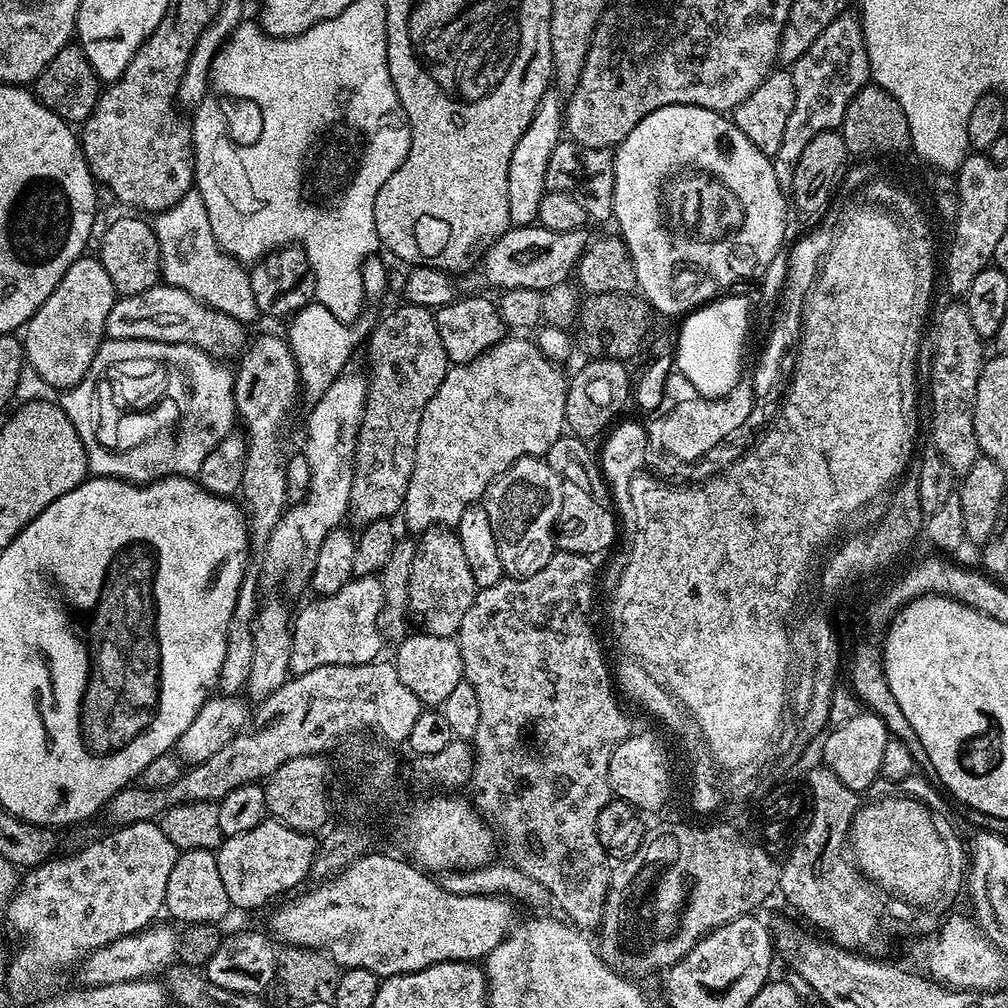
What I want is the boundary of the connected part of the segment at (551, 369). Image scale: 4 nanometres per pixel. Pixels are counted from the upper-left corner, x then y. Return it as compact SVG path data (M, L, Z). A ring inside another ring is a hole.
M511 338L501 340L489 352L483 352L477 360L471 360L465 364L452 364L449 367L447 374L444 375L442 386L438 386L434 398L430 398L430 402L426 402L426 410L422 410L422 422L418 430L416 457L414 458L414 474L410 474L410 486L406 490L402 509L404 524L413 532L412 534L425 532L428 528L454 526L462 518L462 514L466 514L468 507L483 501L484 492L490 486L490 482L494 478L498 478L498 474L502 474L514 462L518 462L523 456L547 457L550 446L566 428L564 411L566 410L566 394L570 380L567 375L564 377L564 372L560 368L563 367L557 361L548 359L531 339L511 340Z

